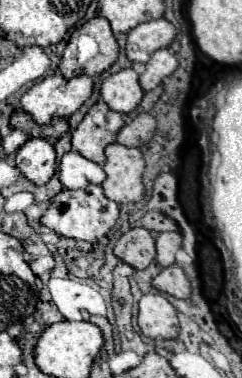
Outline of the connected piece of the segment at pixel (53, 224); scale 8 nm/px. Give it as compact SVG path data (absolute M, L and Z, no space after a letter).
M89 184L87 188L81 188L81 190L61 190L59 194L55 194L47 212L41 218L41 224L63 238L95 242L115 226L117 218L119 218L119 204L109 200L103 194L101 186Z

